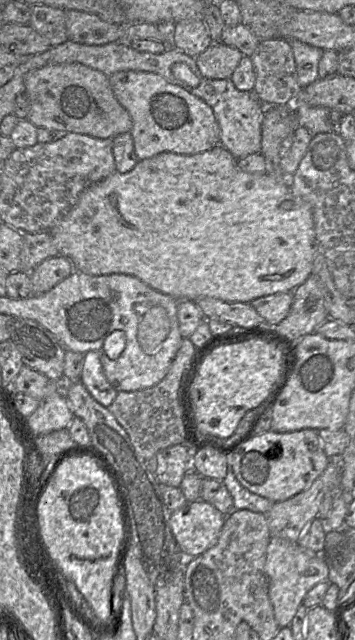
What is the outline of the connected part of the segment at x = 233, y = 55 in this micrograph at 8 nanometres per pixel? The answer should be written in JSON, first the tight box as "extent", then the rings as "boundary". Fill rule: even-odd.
{"extent":[195,42,244,79],"boundary":[[[222,42],[213,43],[195,57],[201,74],[209,79],[231,78],[244,55],[236,48]]]}

